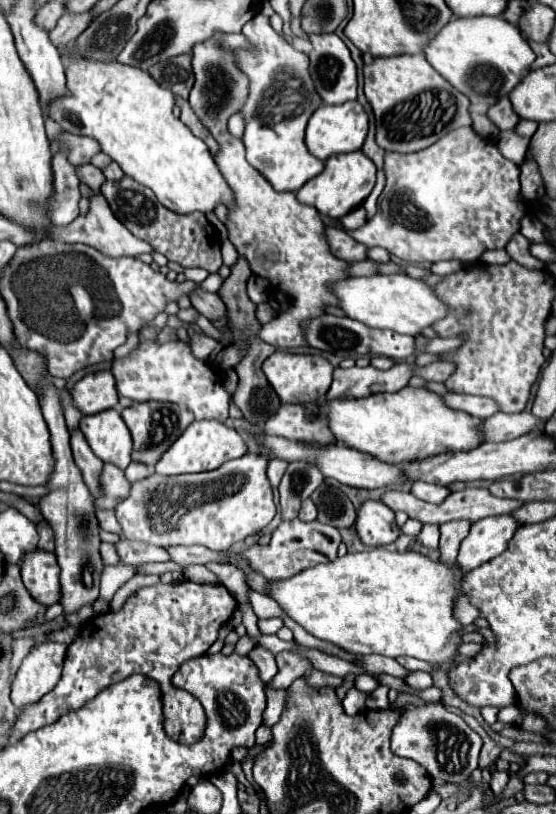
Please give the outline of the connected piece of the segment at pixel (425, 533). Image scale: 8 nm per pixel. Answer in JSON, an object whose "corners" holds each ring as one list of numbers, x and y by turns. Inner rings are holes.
{"corners":[[423,525,421,533,419,533,419,541,421,541,425,547,435,549,437,543,439,543,439,525]]}

